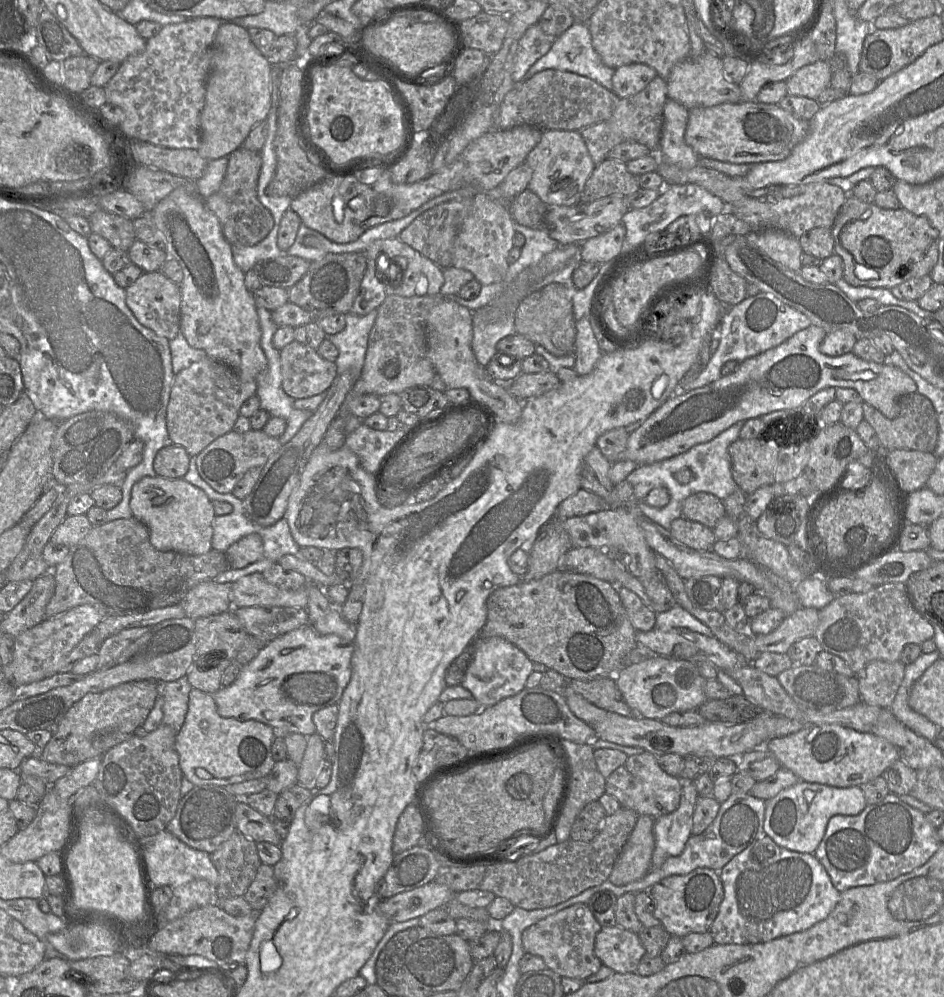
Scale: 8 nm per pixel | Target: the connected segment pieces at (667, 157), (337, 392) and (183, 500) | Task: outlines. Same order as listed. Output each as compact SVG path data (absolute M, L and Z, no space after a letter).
M667 99L663 111L663 125L658 148L660 160L684 169L699 165L698 155L685 141L689 109L672 99Z
M349 372L337 375L327 390L323 402L306 420L298 433L274 453L262 467L261 474L251 493L243 500L246 516L263 527L271 526L284 518L289 499L298 486L301 474L314 449L321 443L330 423L338 415L342 404L355 383Z
M142 478L132 488L130 508L133 517L146 524L150 542L159 551L203 555L213 549L213 519L216 516L213 503L202 489L184 478Z

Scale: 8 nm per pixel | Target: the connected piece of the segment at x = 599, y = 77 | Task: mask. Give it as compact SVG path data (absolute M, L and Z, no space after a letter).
M575 22L565 32L556 37L550 50L539 58L526 72L523 81L545 69L557 69L585 76L599 83L608 90L613 89L613 68L604 65L592 46L592 38L587 23Z

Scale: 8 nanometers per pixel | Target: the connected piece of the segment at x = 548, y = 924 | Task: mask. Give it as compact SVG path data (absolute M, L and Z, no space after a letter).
M577 903L531 925L522 933L525 953L541 957L547 968L561 977L585 981L596 974L602 966L595 955L595 938L602 926L596 920L587 904Z

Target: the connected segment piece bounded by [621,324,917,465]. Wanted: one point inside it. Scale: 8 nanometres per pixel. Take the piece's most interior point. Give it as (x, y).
(782, 378)

